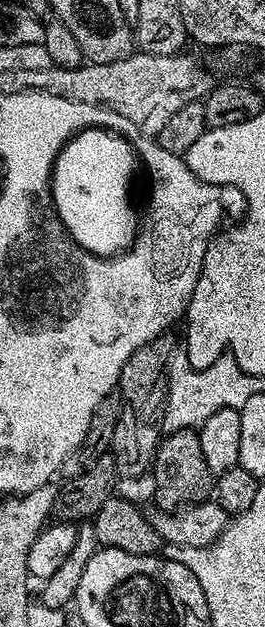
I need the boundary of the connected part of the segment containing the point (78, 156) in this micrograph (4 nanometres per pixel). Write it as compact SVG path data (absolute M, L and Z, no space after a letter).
M84 129L76 133L55 158L55 168L51 170L51 196L59 203L75 201L73 236L85 255L91 257L95 251L101 251L123 257L125 249L133 244L133 223L143 221L147 207L153 204L149 203L149 191L131 193L135 165L137 169L137 154L132 145L119 134L105 129Z

